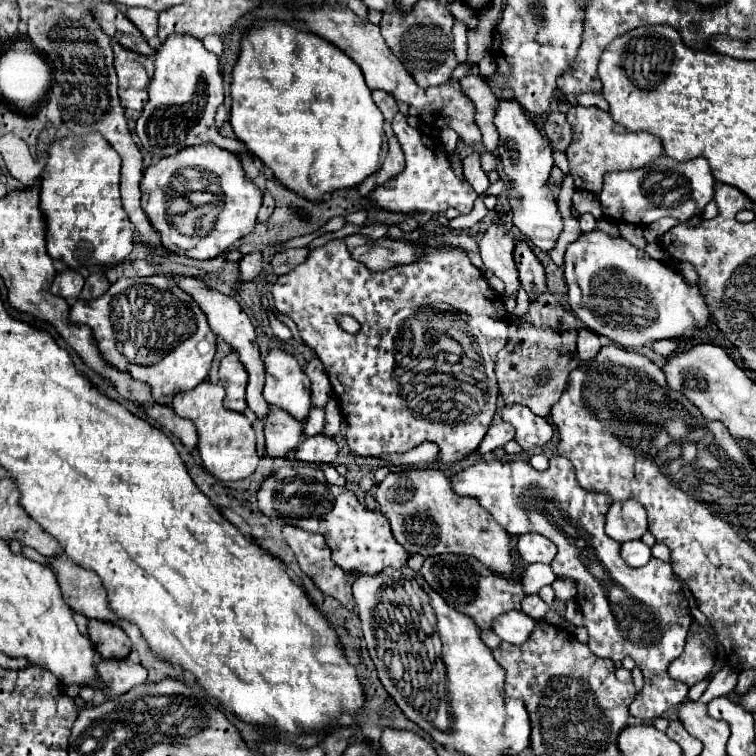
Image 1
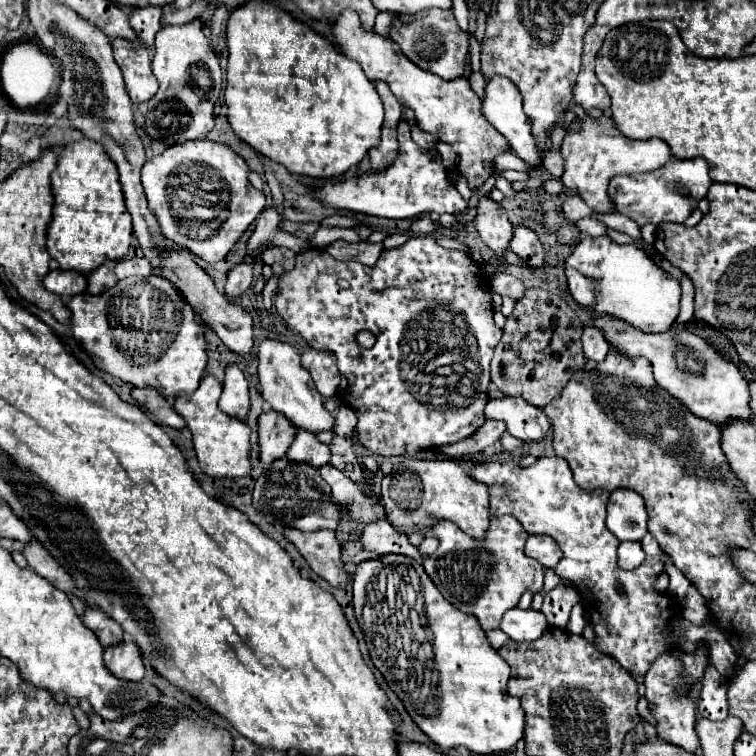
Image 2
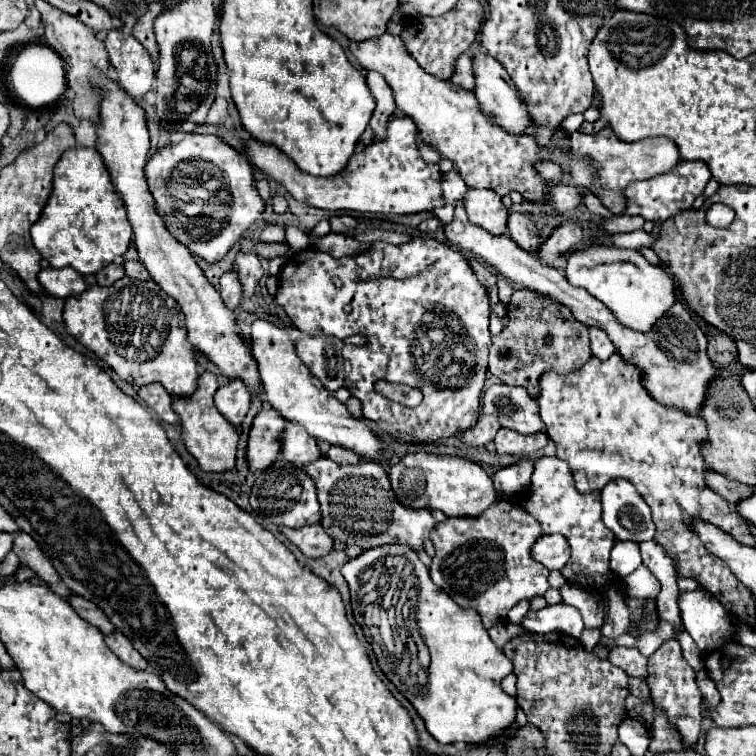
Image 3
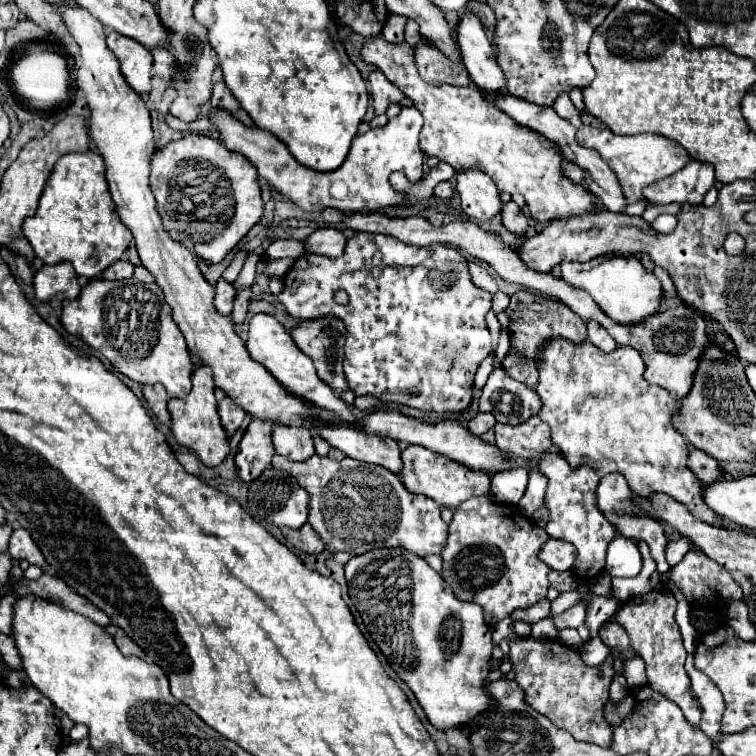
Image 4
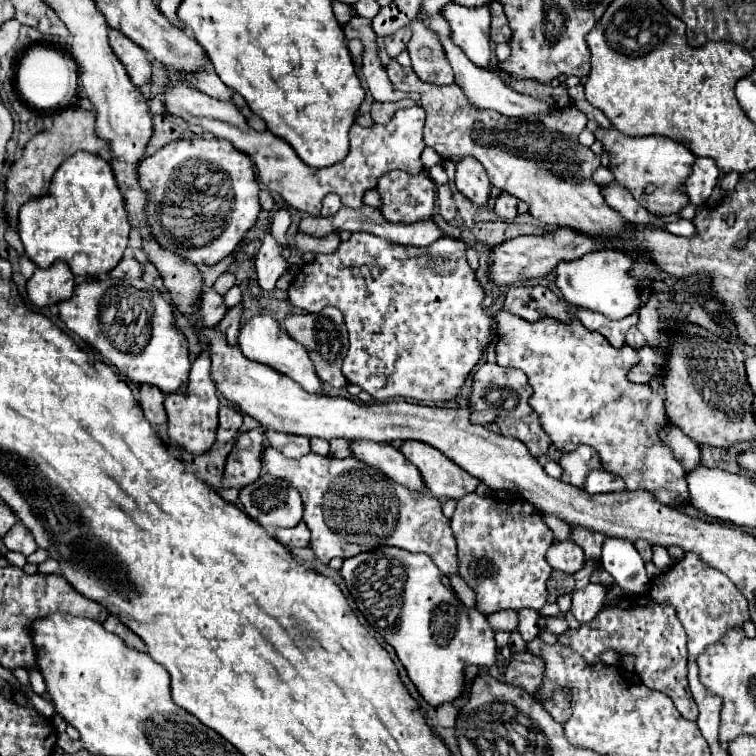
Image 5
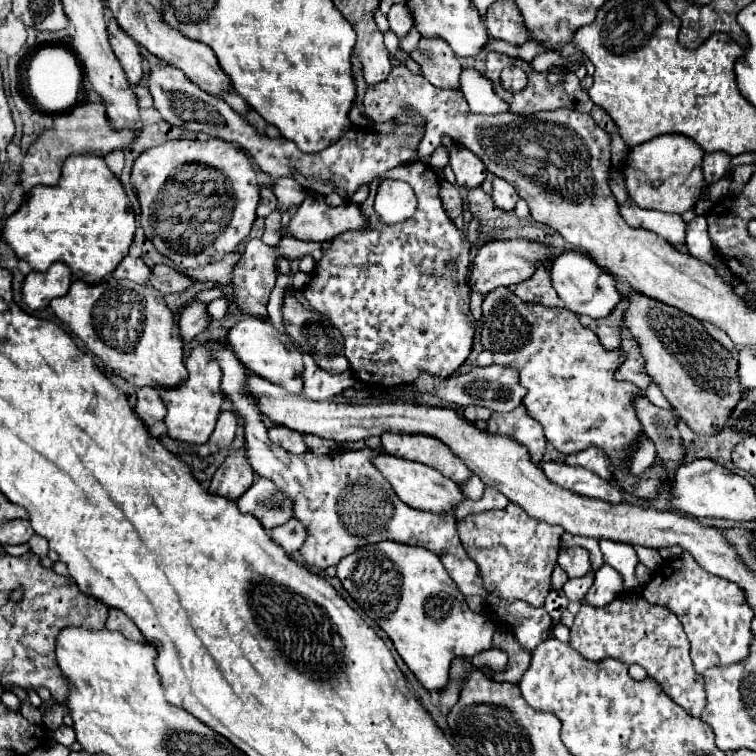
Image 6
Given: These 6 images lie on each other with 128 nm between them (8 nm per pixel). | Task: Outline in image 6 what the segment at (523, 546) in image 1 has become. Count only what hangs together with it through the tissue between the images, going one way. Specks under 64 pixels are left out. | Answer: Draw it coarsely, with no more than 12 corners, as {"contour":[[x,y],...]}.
{"contour":[[564,548],[558,564],[570,578],[590,572],[588,550]]}

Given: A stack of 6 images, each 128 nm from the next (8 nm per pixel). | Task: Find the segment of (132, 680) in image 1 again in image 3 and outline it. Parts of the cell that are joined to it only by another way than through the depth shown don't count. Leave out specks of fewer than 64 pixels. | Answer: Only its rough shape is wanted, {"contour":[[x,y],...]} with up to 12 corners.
{"contour":[[118,630],[106,634],[108,648],[128,666],[146,660]]}

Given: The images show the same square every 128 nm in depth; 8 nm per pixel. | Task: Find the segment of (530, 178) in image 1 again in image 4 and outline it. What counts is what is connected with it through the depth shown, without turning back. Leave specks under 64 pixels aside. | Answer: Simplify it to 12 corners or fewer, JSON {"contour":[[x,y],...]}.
{"contour":[[474,10],[462,14],[462,62],[482,92],[504,90],[494,46]]}

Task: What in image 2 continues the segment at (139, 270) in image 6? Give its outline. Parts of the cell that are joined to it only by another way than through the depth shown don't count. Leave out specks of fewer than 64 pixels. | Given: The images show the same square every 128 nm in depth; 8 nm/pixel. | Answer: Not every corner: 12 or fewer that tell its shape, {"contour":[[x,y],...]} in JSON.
{"contour":[[106,266],[88,276],[88,294],[100,294],[118,282]]}

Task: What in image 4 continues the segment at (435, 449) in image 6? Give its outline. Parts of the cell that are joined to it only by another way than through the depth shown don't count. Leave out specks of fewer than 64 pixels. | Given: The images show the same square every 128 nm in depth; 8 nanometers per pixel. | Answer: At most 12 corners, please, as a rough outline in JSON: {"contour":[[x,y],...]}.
{"contour":[[410,444],[400,478],[410,492],[456,508],[488,494],[490,478]]}

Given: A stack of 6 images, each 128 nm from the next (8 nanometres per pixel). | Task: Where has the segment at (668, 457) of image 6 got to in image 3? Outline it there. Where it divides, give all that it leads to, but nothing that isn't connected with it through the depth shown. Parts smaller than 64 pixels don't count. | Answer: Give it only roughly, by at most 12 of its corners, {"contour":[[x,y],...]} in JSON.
{"contour":[[706,470],[706,484],[730,504],[752,490],[724,478],[716,470]]}

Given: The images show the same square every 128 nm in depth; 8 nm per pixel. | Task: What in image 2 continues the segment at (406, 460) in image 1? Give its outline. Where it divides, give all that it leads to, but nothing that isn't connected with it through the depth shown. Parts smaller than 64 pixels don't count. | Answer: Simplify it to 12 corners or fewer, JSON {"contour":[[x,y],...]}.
{"contour":[[486,420],[472,436],[450,446],[434,446],[452,458],[492,446],[506,424]]}

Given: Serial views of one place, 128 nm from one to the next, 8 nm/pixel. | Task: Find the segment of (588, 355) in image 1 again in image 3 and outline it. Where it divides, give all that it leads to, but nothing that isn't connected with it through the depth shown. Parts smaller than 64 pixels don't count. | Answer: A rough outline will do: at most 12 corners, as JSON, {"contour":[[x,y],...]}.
{"contour":[[600,328],[590,330],[592,354],[608,360],[616,346]]}

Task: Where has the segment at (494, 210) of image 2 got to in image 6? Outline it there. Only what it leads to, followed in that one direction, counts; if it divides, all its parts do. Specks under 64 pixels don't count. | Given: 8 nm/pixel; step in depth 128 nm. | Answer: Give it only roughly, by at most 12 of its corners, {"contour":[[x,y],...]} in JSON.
{"contour":[[462,144],[450,148],[456,182],[480,186],[488,174],[484,162]]}

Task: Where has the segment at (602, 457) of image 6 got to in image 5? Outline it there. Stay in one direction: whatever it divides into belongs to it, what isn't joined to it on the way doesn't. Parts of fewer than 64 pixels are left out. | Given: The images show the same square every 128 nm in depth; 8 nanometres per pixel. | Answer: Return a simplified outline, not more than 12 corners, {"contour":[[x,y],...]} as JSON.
{"contour":[[586,444],[564,452],[562,480],[582,486],[590,470],[602,468]]}

